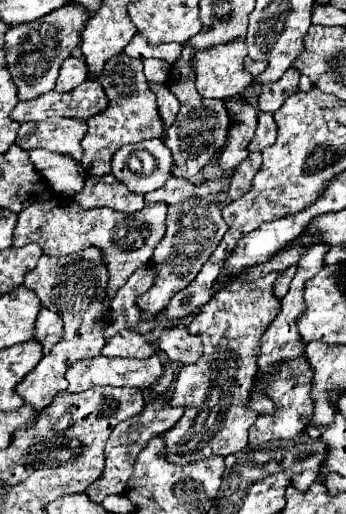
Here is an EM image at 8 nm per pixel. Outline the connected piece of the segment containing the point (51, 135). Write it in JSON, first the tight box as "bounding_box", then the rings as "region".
{"bounding_box":[16,117,86,161],"region":[[[48,117],[38,123],[20,125],[16,145],[20,145],[22,149],[42,147],[54,153],[70,155],[72,159],[80,161],[84,155],[80,147],[84,135],[86,135],[86,123],[80,119]]]}

